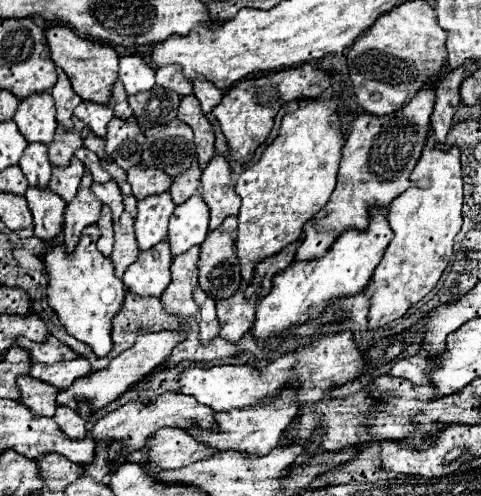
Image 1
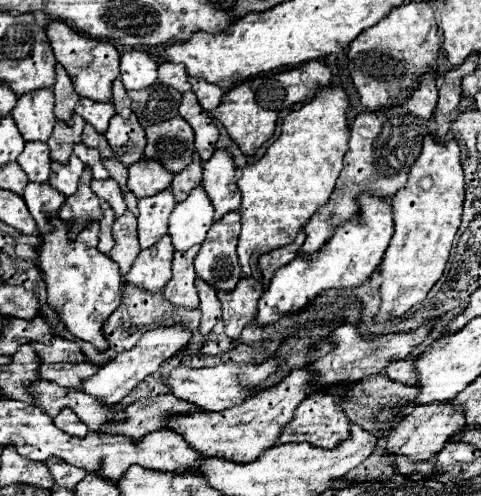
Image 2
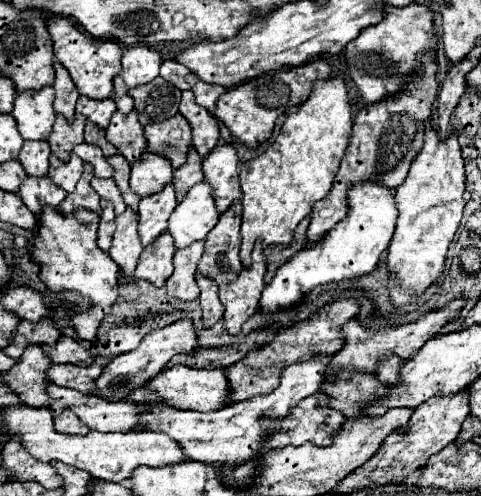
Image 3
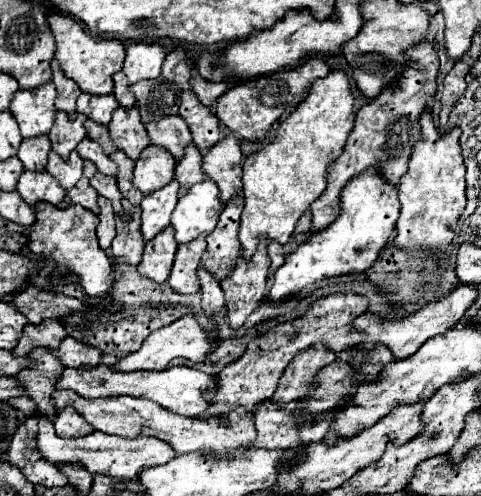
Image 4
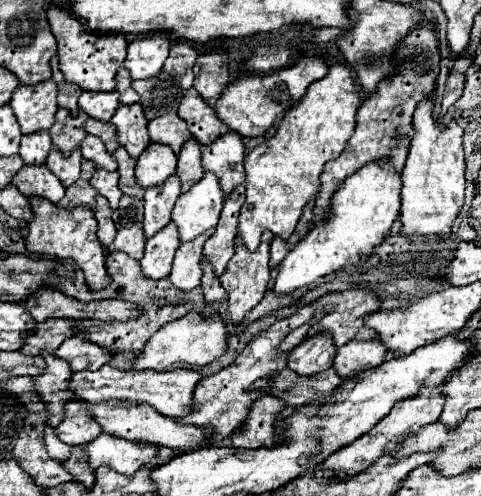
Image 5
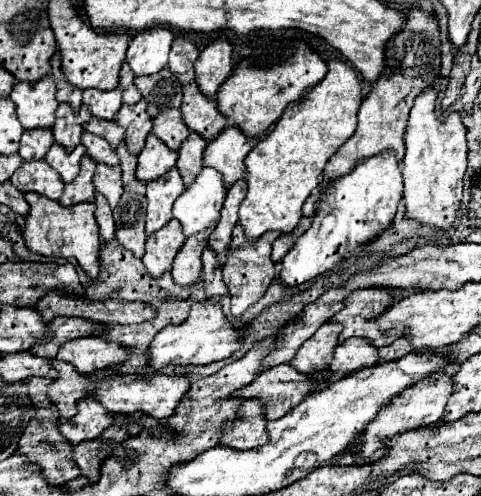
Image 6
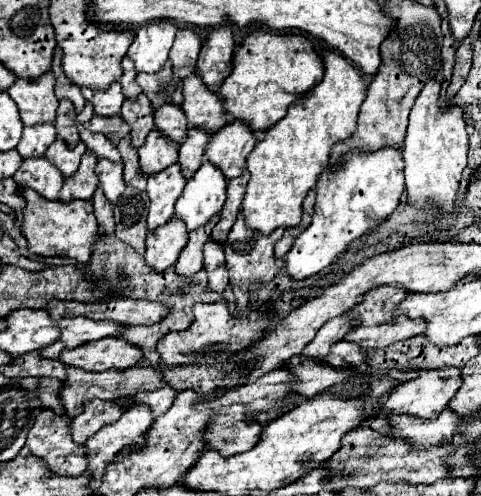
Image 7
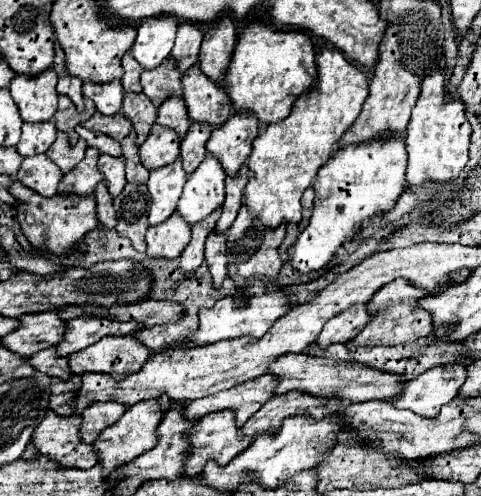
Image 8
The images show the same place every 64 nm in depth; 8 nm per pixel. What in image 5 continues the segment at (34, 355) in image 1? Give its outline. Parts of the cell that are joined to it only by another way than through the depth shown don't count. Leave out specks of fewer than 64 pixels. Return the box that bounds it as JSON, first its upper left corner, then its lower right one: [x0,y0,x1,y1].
[54,336,114,372]

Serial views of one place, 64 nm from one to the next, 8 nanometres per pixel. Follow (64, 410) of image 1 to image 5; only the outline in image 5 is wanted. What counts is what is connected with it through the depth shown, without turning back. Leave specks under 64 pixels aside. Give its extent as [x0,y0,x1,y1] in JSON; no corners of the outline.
[56,402,102,444]

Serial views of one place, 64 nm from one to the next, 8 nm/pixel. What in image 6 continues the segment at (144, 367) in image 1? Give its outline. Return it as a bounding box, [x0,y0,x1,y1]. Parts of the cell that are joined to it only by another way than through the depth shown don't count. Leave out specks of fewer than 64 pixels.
[148,302,242,370]

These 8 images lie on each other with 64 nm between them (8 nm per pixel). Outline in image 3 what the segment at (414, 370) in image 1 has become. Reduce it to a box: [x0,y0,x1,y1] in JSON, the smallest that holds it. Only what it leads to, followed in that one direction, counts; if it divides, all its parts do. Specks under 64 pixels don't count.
[374,356,400,384]

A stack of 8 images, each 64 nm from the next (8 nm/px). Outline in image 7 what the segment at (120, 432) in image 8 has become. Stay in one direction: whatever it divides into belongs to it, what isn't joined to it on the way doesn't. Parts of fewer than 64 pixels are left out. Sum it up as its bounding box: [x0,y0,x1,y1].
[88,404,154,478]

